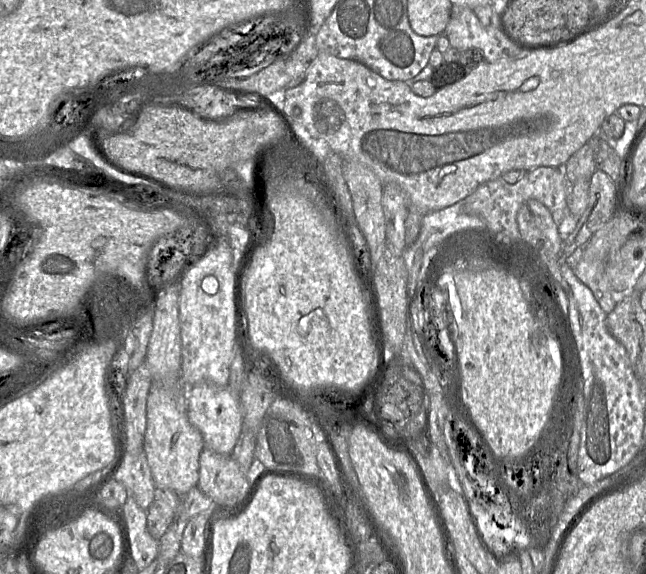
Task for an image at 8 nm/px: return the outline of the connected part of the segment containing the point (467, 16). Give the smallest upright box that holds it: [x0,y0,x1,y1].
[443,5,529,61]

